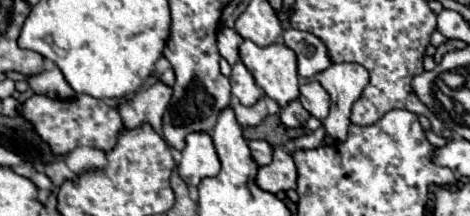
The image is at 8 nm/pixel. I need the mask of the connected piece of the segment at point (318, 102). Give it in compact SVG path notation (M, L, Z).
M310 80L308 84L302 84L298 100L310 112L310 116L314 116L318 120L326 120L328 108L330 108L330 96L318 82Z

